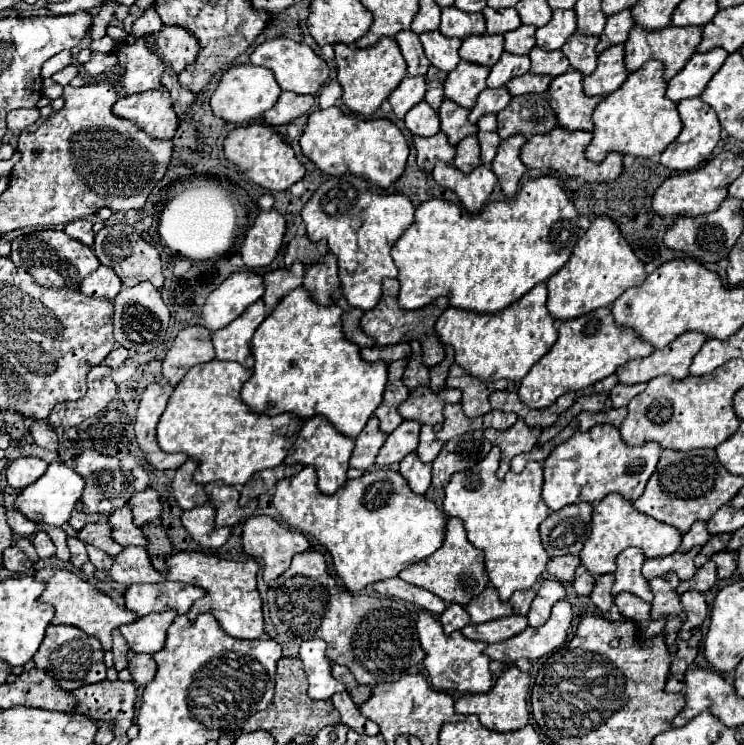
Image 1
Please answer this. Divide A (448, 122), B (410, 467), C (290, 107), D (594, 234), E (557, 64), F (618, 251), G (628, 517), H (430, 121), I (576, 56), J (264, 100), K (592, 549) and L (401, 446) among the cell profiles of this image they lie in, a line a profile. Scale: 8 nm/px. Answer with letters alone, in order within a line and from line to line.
A
B
C
D F
E
G K
H
I
J
L

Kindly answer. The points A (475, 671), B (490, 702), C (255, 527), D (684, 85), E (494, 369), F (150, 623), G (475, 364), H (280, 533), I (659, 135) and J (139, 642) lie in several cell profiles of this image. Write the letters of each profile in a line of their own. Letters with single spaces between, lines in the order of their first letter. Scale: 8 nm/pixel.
A
B
C H
D
E G
F J
I

